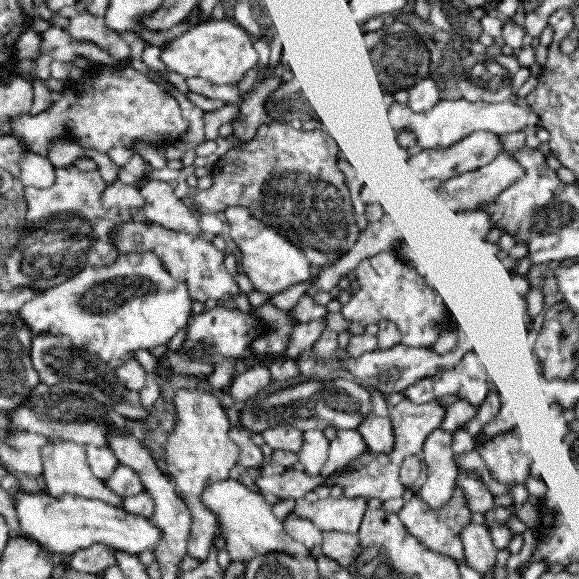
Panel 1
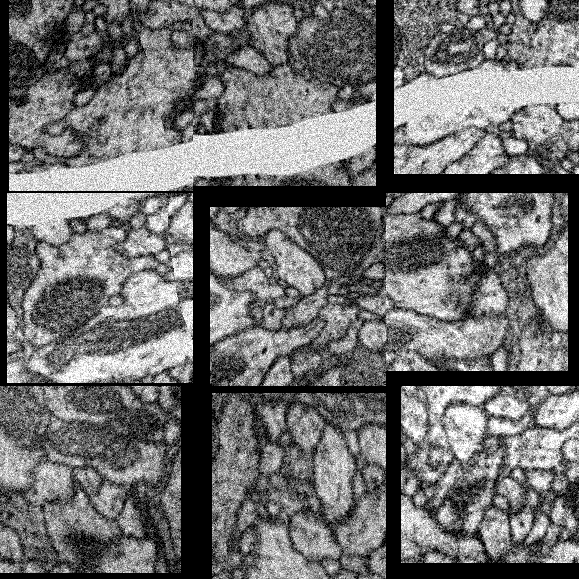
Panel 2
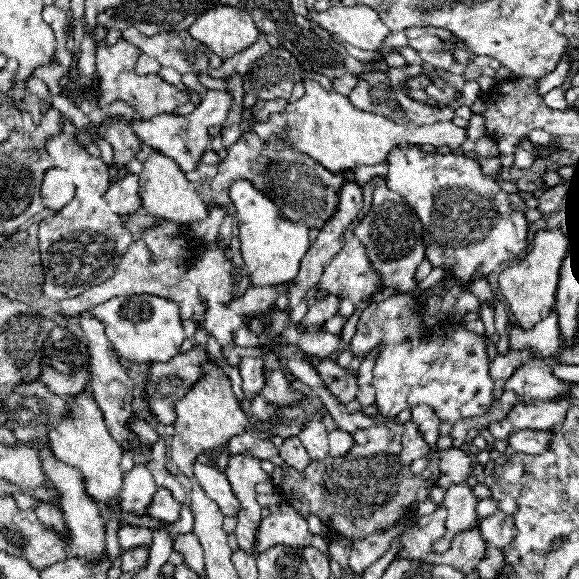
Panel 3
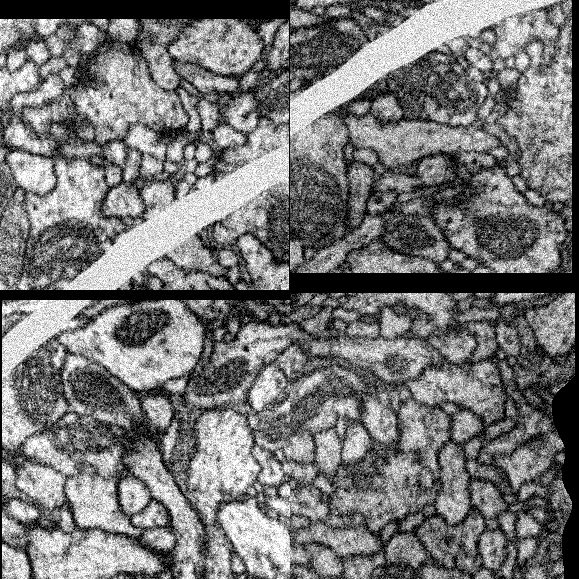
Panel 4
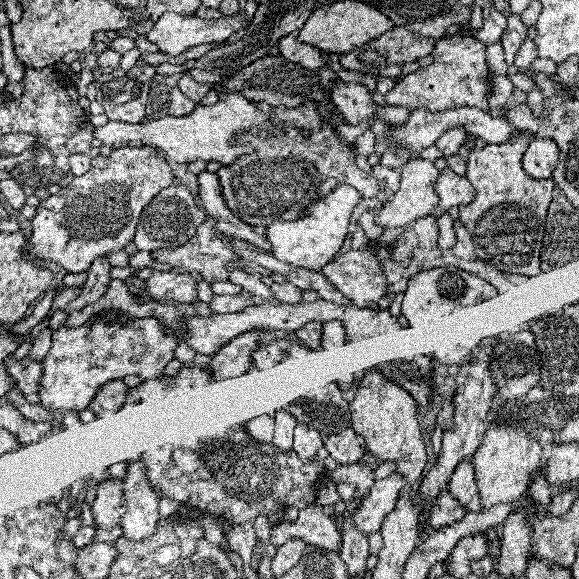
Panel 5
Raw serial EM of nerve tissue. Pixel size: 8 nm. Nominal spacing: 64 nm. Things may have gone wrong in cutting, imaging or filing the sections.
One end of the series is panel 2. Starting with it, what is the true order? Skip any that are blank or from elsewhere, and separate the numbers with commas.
2, 1, 4, 5, 3

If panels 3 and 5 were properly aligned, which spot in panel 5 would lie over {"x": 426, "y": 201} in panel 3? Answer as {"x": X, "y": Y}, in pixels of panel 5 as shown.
{"x": 139, "y": 195}

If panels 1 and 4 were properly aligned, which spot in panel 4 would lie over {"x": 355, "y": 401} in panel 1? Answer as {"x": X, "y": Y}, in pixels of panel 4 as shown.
{"x": 364, "y": 390}

